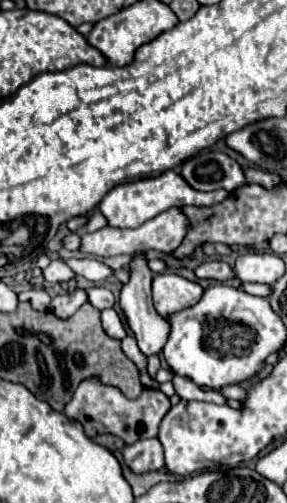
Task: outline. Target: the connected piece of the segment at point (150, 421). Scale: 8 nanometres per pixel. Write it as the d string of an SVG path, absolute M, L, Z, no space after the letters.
M92 376L92 378L86 378L80 382L72 400L66 404L64 414L68 418L80 422L90 438L94 438L96 434L114 434L114 436L122 438L126 444L134 444L136 440L142 440L142 438L154 438L158 434L158 426L168 410L170 410L170 400L160 390L146 388L140 394L140 398L130 400L116 386L102 384L100 378Z

